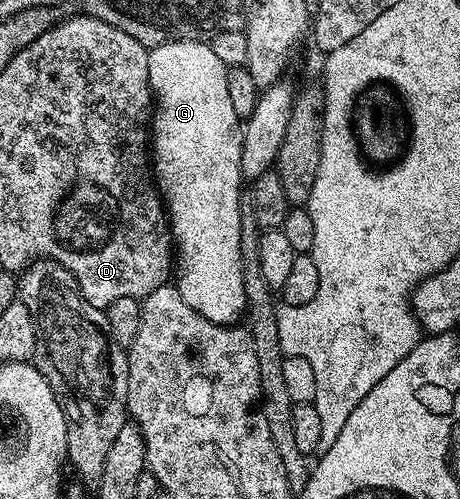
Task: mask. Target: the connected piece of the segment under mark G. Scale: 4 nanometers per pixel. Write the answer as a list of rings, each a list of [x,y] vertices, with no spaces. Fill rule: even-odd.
[[[172,40],[160,44],[149,54],[149,87],[155,97],[155,111],[151,116],[151,172],[155,177],[155,187],[163,201],[167,213],[167,224],[171,229],[172,239],[175,241],[175,287],[177,295],[181,297],[191,310],[198,313],[202,320],[209,321],[214,326],[233,324],[244,317],[247,312],[247,301],[244,288],[243,259],[241,260],[241,201],[243,199],[243,177],[241,174],[241,134],[242,125],[231,106],[231,94],[227,94],[227,65],[219,58],[215,58],[215,50],[208,43],[200,40]]]

